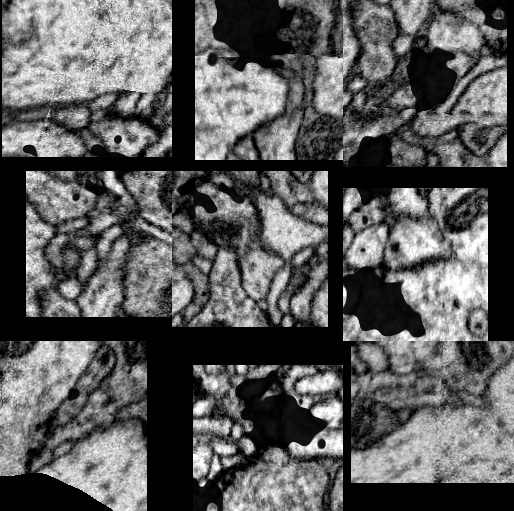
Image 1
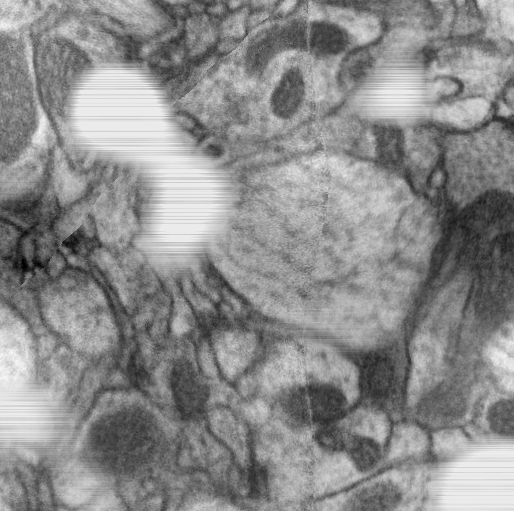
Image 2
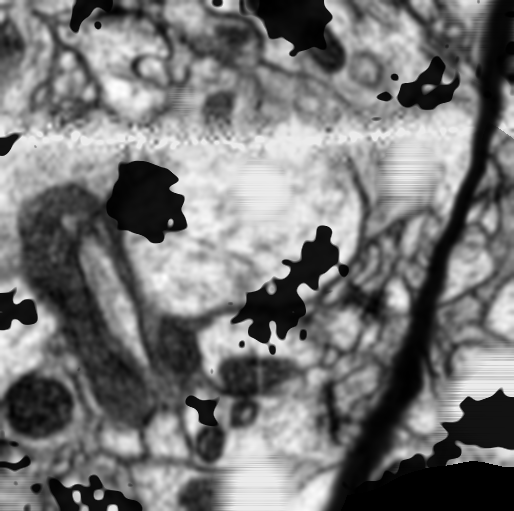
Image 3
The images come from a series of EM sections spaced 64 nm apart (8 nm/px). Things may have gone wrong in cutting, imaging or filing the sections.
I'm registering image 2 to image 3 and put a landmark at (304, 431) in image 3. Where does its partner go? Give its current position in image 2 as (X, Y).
(277, 478)

